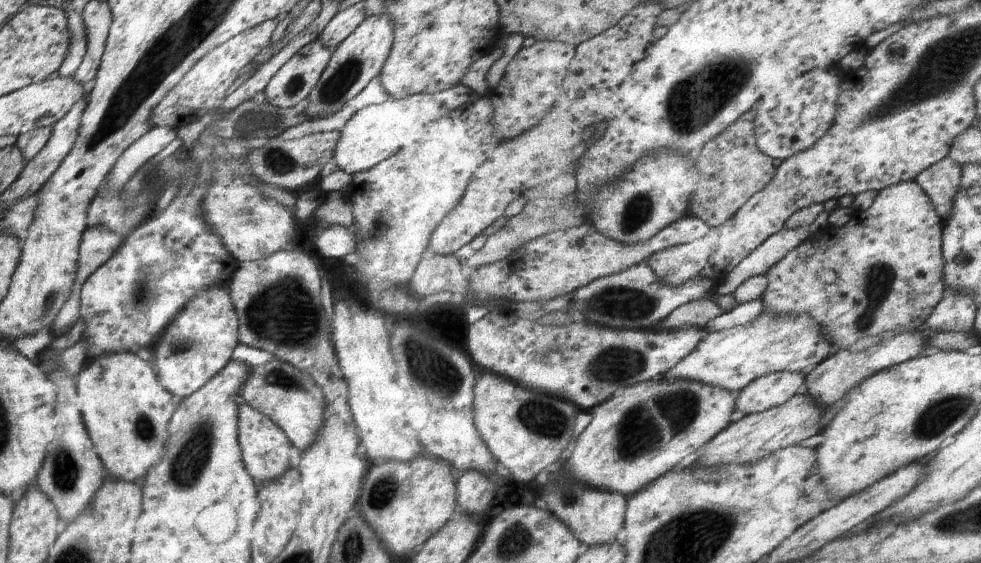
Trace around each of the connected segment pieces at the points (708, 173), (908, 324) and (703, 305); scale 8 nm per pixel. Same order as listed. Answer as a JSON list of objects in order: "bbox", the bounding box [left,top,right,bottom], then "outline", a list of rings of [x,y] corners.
[{"bbox":[686,112,778,227],"outline":[[[755,112],[740,115],[720,136],[708,141],[698,156],[699,184],[686,214],[699,217],[712,227],[723,225],[758,191],[770,184],[778,168],[758,147],[755,132]]]},{"bbox":[761,180,946,348],"outline":[[[914,180],[891,185],[879,191],[873,204],[867,210],[855,210],[848,222],[841,227],[827,226],[820,231],[816,231],[813,237],[804,239],[797,249],[788,253],[779,263],[776,263],[767,276],[767,290],[761,296],[763,308],[775,313],[806,313],[813,323],[819,328],[825,339],[838,344],[839,348],[849,347],[857,343],[860,339],[878,336],[886,331],[901,331],[906,329],[911,331],[920,328],[925,320],[930,318],[930,314],[938,306],[946,293],[945,284],[945,258],[943,256],[943,220],[937,212],[931,198],[923,191],[923,188]]]},{"bbox":[660,296,727,329],"outline":[[[709,296],[708,298],[692,301],[682,307],[675,308],[670,315],[664,319],[664,324],[660,325],[664,329],[677,329],[682,327],[702,328],[707,322],[710,322],[716,316],[727,312],[720,307],[716,300]]]}]

